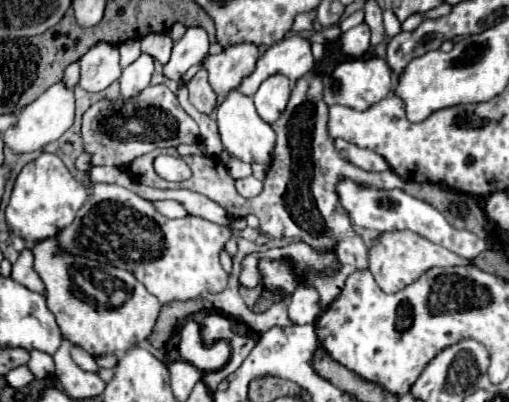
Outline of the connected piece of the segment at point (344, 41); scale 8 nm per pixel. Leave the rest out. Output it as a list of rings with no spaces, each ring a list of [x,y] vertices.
[[[365,23],[349,29],[341,35],[341,49],[345,55],[361,57],[369,51],[369,27]]]

